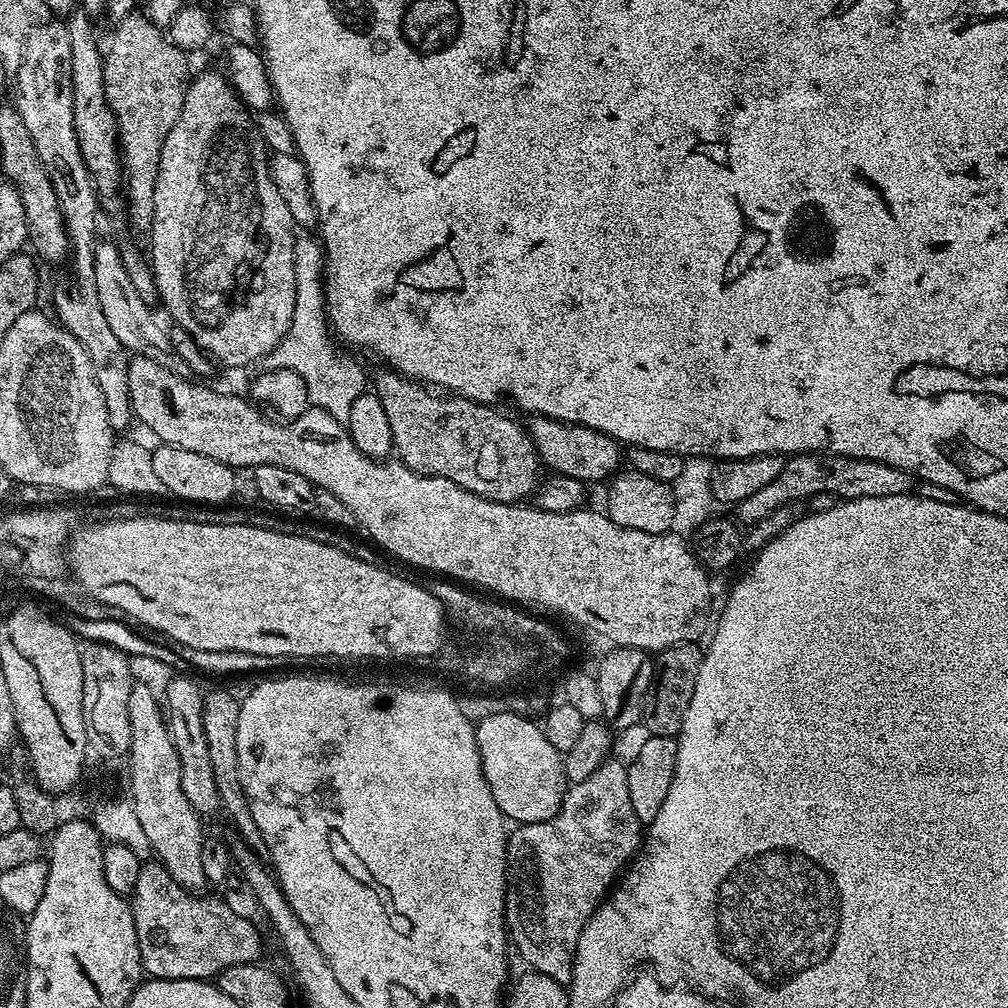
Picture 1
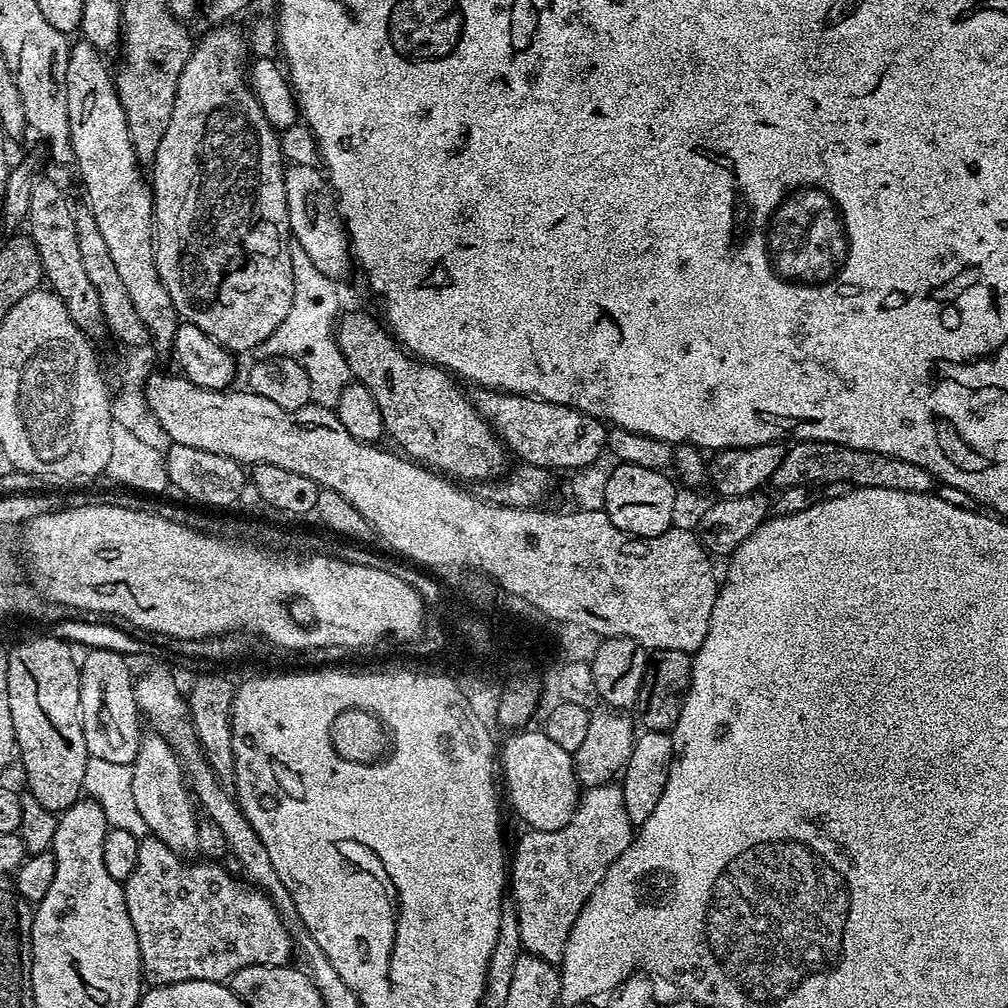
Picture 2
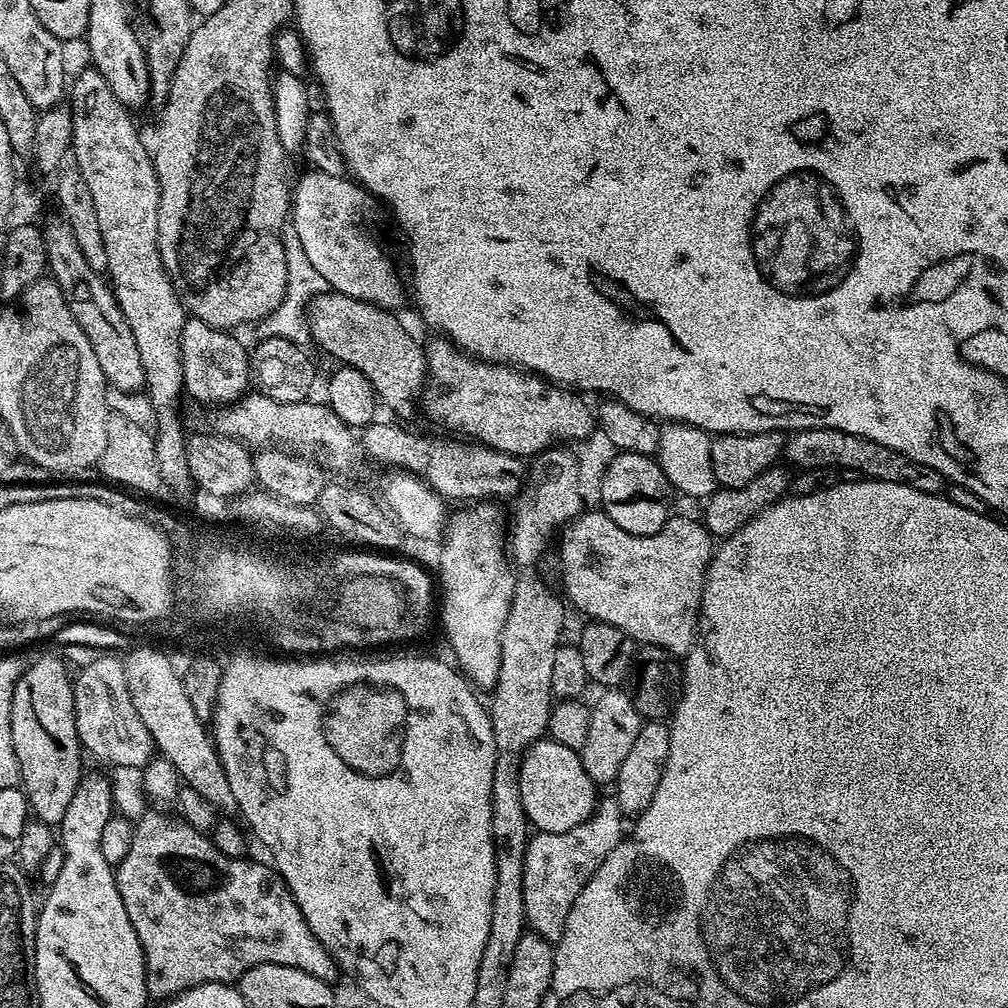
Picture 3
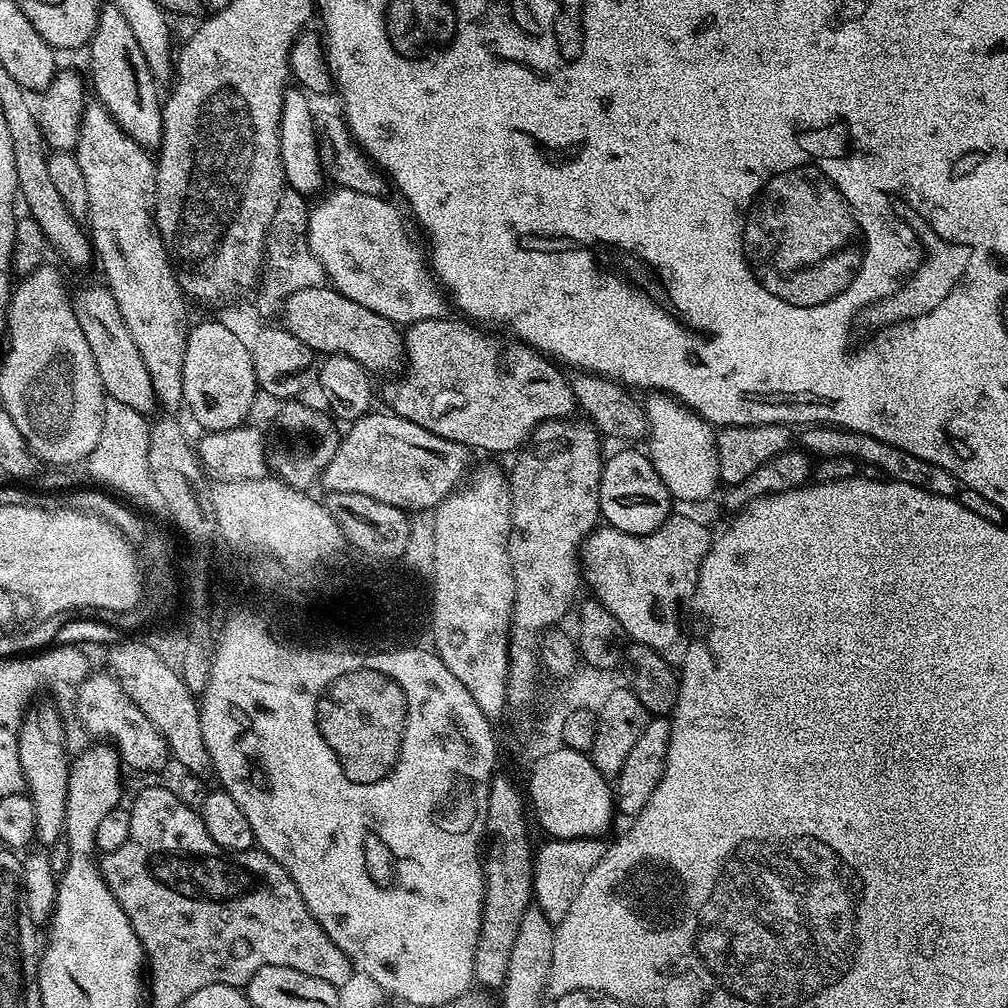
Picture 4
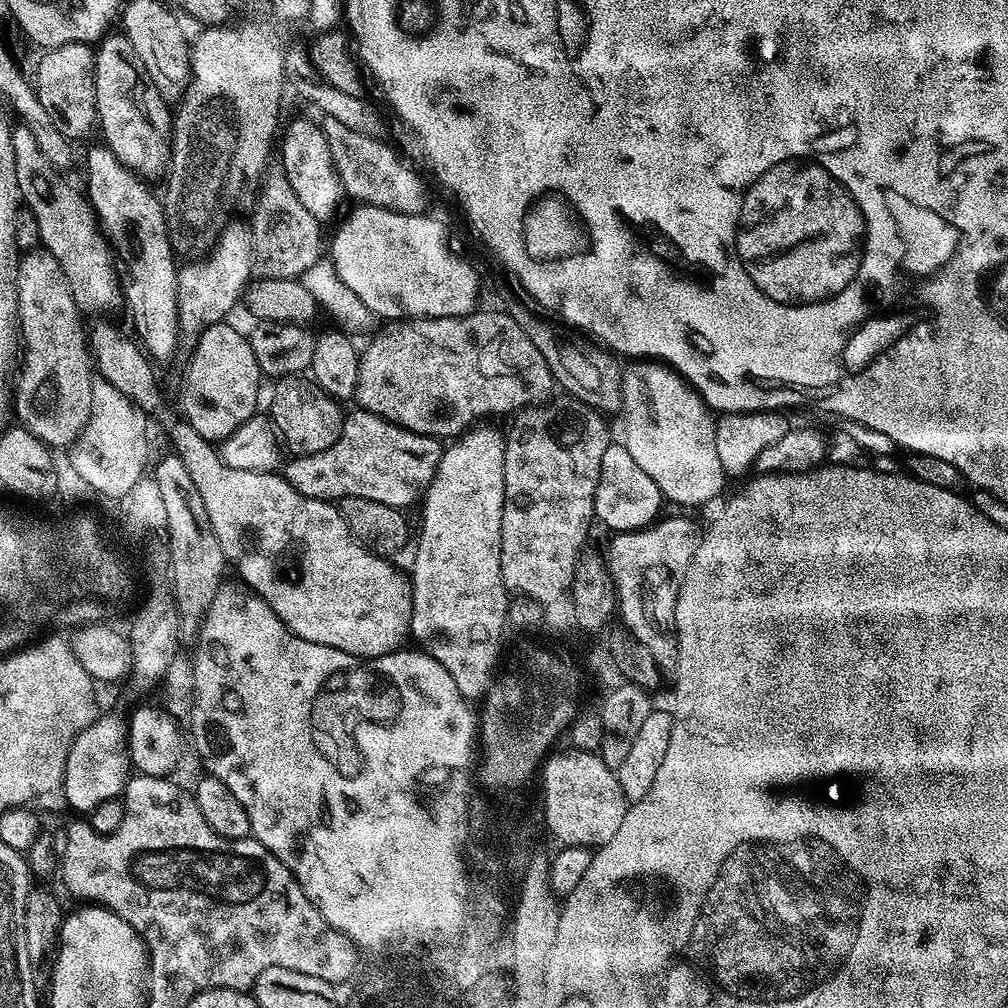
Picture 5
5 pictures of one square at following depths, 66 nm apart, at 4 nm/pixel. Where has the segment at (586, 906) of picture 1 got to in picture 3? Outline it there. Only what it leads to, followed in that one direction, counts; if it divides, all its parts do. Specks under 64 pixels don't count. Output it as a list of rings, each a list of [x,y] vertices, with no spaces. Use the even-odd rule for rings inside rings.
[[[615,798],[601,799],[590,819],[565,832],[537,831],[529,835],[524,855],[522,898],[527,927],[543,940],[555,942],[562,938],[570,906],[574,898],[590,882],[594,870],[606,862],[606,854],[614,850],[626,835],[626,817]]]

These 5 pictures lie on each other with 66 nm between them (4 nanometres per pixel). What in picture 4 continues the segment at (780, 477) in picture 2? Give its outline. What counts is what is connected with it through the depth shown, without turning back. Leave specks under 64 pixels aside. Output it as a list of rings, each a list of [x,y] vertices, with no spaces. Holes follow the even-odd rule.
[[[808,426],[803,431],[801,436],[799,433],[798,440],[801,440],[799,443],[802,445],[803,451],[813,457],[819,458],[821,456],[824,460],[836,460],[839,456],[849,456],[850,459],[861,460],[862,463],[869,464],[872,468],[881,468],[884,471],[881,473],[887,479],[901,480],[910,486],[924,488],[939,496],[955,497],[962,487],[960,477],[955,476],[948,468],[918,458],[909,452],[903,452],[902,449],[893,444],[884,444],[873,436],[867,436],[861,432],[850,432],[846,428],[835,426]]]

